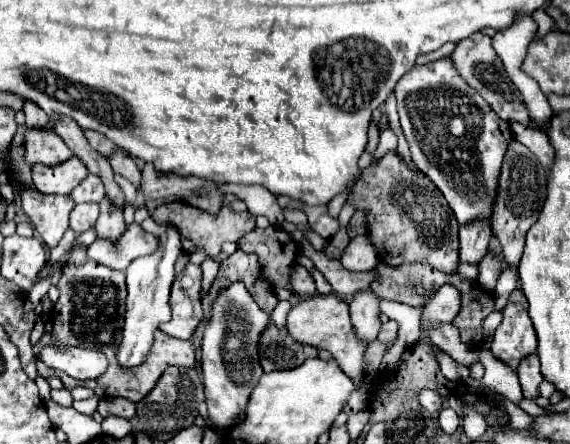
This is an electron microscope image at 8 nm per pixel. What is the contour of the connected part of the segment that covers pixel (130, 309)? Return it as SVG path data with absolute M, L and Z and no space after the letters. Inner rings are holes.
M153 218L141 222L143 230L153 232L159 236L159 250L151 256L137 258L127 268L127 310L125 310L125 324L123 324L123 338L117 350L117 362L121 368L135 368L147 360L147 354L153 344L153 334L159 324L171 318L169 310L169 292L175 280L175 262L181 254L181 236L169 224L157 224Z

